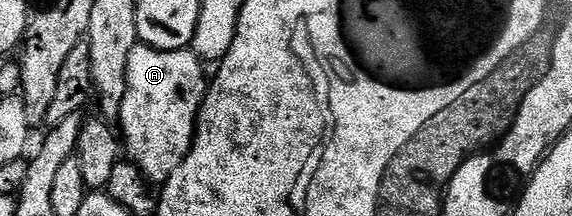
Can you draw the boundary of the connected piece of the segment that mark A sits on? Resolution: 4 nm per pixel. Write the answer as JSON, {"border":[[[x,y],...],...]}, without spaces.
{"border":[[[141,41],[134,46],[128,57],[128,89],[124,93],[117,122],[122,123],[120,135],[124,140],[124,151],[129,162],[135,163],[151,184],[165,184],[188,157],[194,143],[194,130],[198,127],[198,110],[206,99],[208,71],[206,75],[205,69],[207,70],[203,60],[193,50],[161,51]]]}

